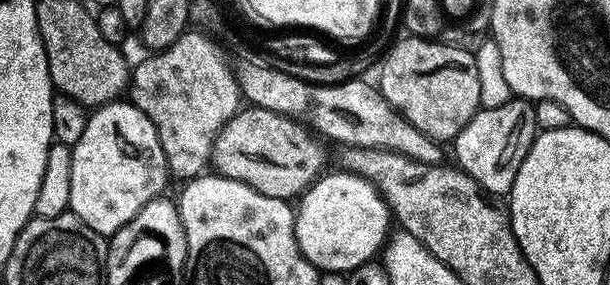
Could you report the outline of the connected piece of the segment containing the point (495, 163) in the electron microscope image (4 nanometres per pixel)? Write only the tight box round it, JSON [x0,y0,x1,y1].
[451,98,538,197]

